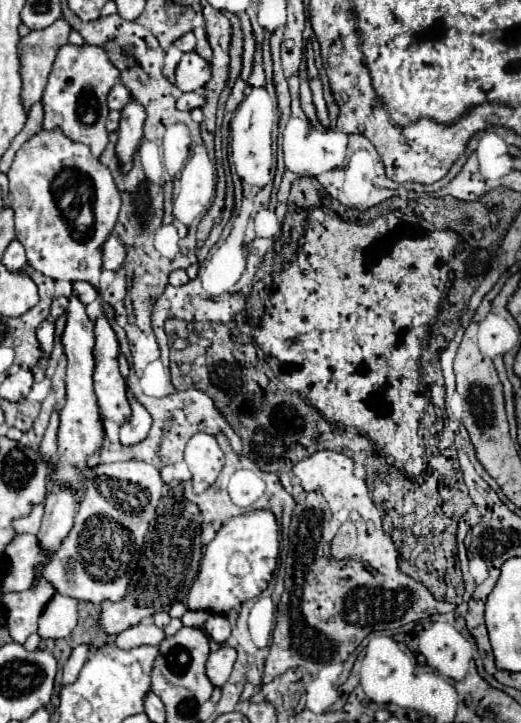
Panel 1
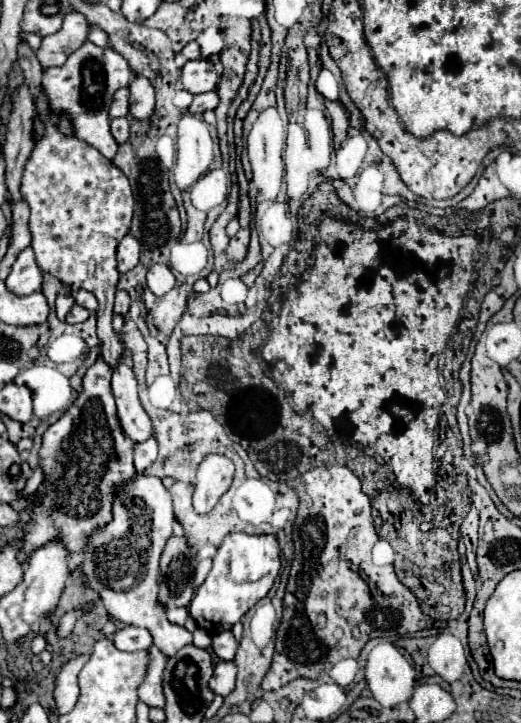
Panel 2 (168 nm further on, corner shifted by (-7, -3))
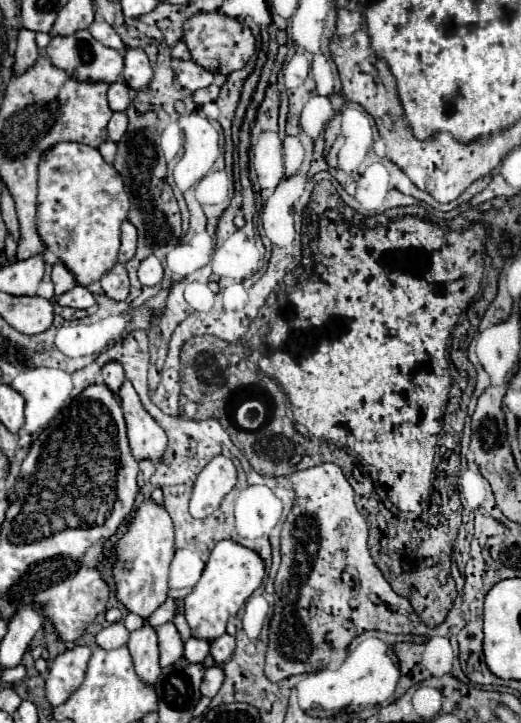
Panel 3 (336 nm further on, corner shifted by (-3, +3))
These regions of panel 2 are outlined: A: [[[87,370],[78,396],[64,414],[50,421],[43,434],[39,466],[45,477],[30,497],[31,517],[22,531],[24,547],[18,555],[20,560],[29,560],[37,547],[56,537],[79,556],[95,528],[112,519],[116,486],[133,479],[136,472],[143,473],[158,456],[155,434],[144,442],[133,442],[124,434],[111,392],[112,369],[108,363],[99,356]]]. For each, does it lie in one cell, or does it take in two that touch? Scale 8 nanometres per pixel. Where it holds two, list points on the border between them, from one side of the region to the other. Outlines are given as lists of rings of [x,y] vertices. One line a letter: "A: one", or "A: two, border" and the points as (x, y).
A: two, border (133, 442), (132, 461), (137, 471)

